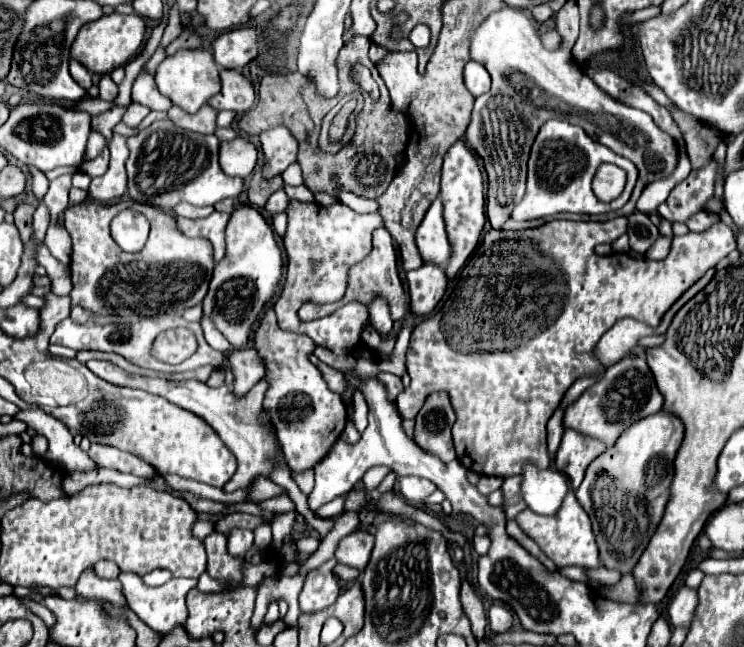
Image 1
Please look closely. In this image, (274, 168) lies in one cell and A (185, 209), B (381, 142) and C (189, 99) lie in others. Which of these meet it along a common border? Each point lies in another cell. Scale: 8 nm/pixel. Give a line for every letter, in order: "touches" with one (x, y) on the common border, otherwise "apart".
A: apart
B: touches (297, 152)
C: apart

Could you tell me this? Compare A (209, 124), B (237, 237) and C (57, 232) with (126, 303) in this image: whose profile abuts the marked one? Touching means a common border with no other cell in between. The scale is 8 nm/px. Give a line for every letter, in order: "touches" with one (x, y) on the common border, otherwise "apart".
A: apart
B: touches (208, 283)
C: touches (71, 240)

